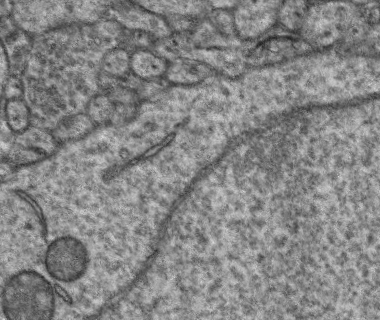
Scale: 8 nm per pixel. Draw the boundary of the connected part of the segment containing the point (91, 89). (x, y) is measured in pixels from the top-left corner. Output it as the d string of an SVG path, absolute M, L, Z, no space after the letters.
M107 16L94 24L70 24L33 36L25 69L20 76L21 99L29 111L29 126L51 132L63 120L86 113L91 99L101 92L98 76L103 58L109 51L124 46L126 32L116 20Z

